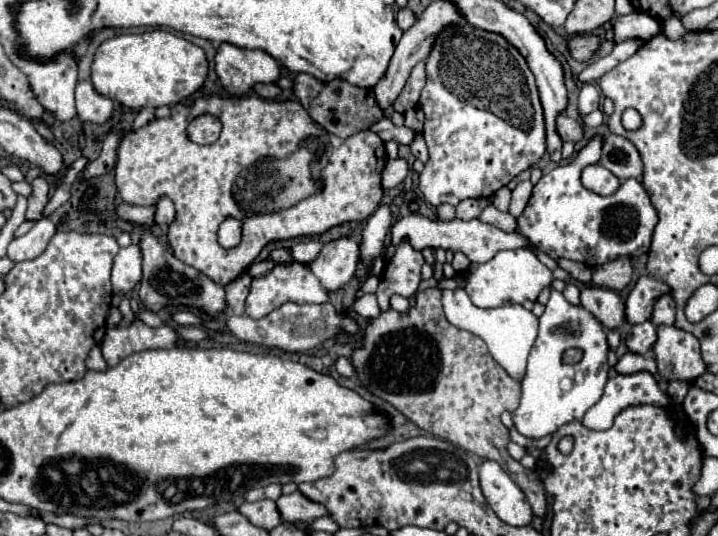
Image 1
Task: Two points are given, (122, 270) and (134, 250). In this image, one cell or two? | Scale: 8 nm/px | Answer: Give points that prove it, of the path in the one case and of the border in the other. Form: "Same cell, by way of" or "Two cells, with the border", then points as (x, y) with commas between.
Same cell, by way of (120, 266)

